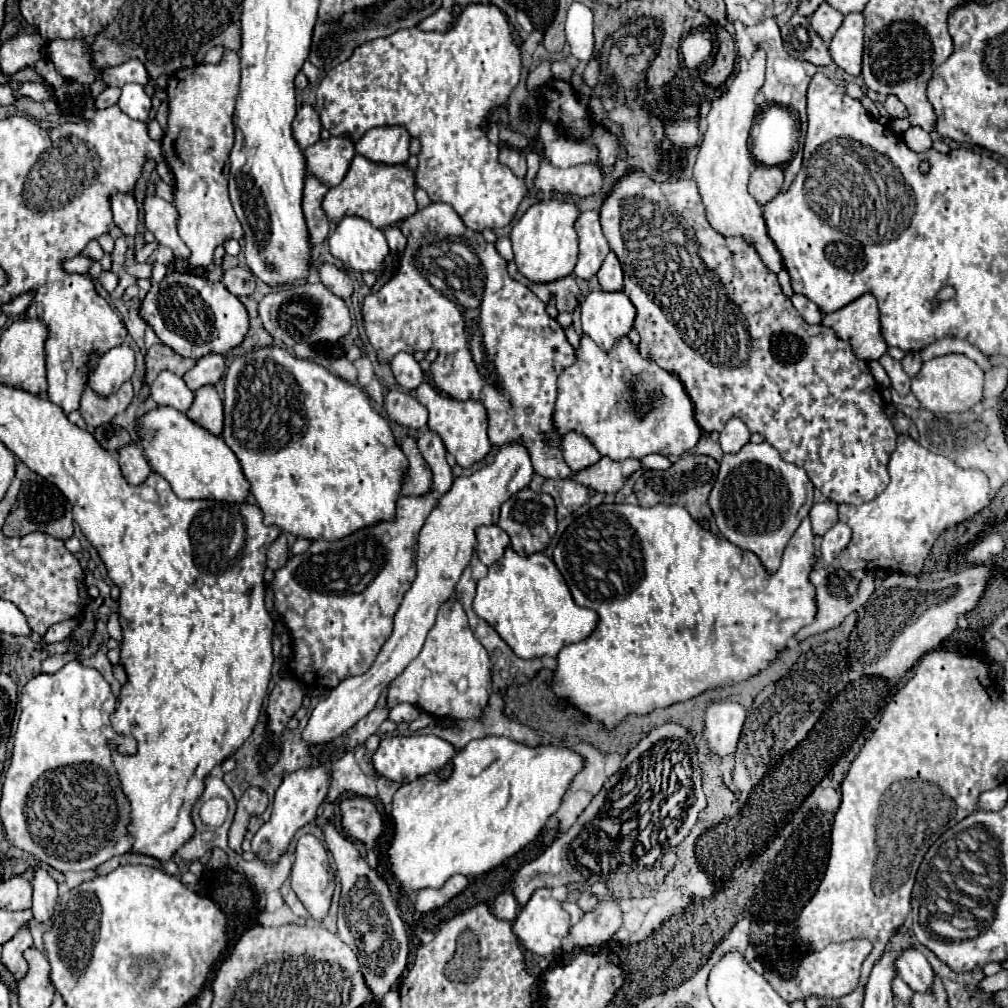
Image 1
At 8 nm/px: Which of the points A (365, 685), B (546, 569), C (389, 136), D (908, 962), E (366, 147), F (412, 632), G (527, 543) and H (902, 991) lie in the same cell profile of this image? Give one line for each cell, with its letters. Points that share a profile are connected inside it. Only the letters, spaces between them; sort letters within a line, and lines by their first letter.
A F
B
C E
D
G
H

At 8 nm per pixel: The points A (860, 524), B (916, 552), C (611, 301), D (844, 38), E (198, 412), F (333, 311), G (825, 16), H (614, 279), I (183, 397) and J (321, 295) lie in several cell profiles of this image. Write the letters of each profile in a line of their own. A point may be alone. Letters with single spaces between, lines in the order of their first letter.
A B
C
D
E
F J
G
H
I

